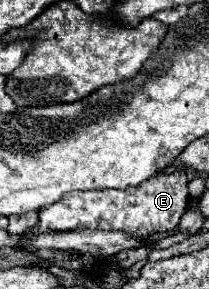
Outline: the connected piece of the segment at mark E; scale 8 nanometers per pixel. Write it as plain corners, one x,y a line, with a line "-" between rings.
175,172
173,176
155,174
149,180
125,190
69,192
57,204
43,206
39,210
39,222
33,226
31,234
67,232
67,230
83,230
83,228
121,230
121,232
129,232
131,236
173,232
185,212
187,202
189,202
189,194
187,194
185,172

